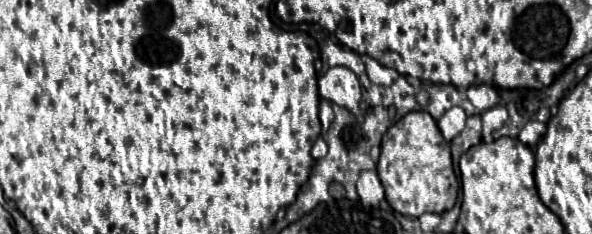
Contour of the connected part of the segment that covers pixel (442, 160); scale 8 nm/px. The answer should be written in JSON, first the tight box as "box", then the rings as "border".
{"box":[378,112,458,218],"border":[[[408,112],[400,118],[400,122],[388,128],[382,138],[378,178],[386,190],[388,204],[404,216],[418,218],[424,212],[442,214],[454,206],[458,196],[458,180],[452,168],[450,146],[428,112]]]}

